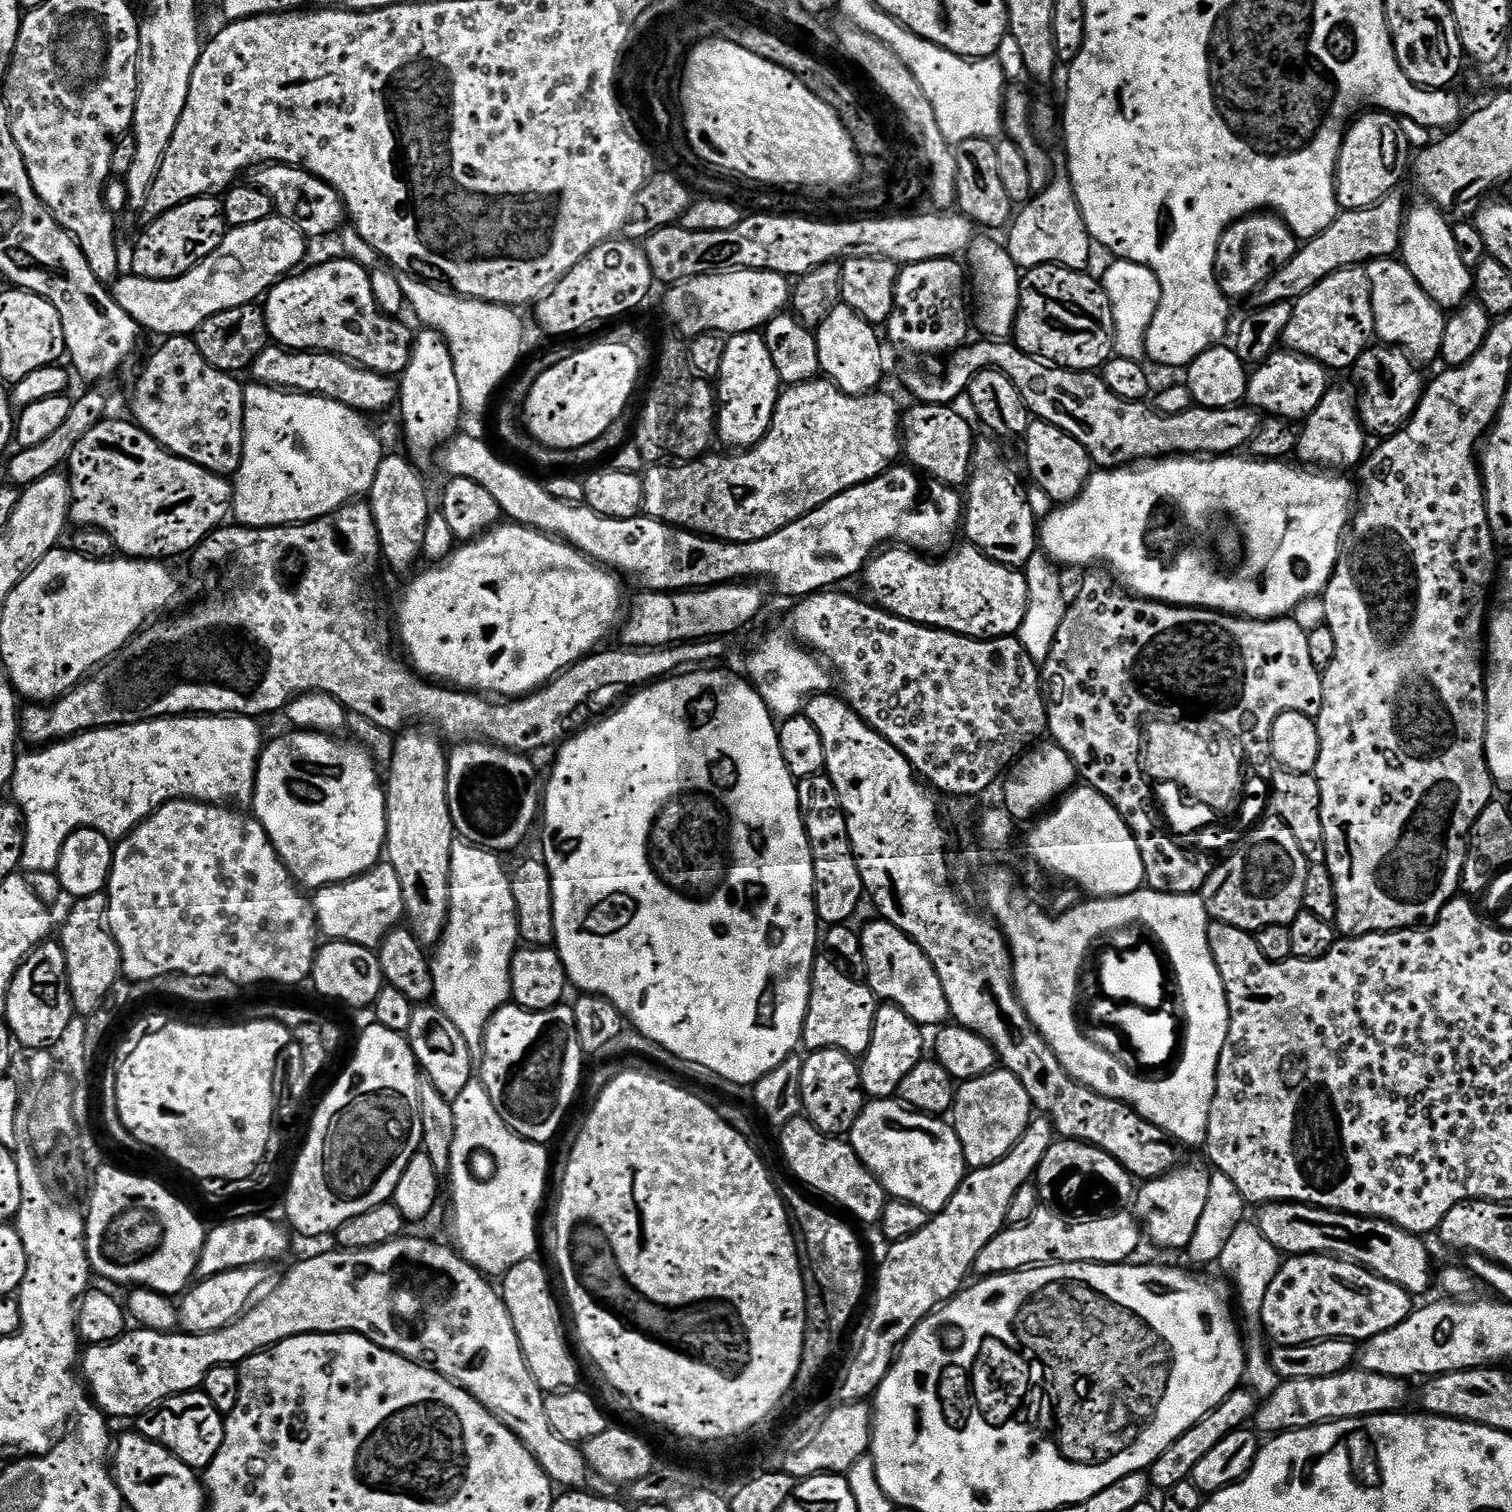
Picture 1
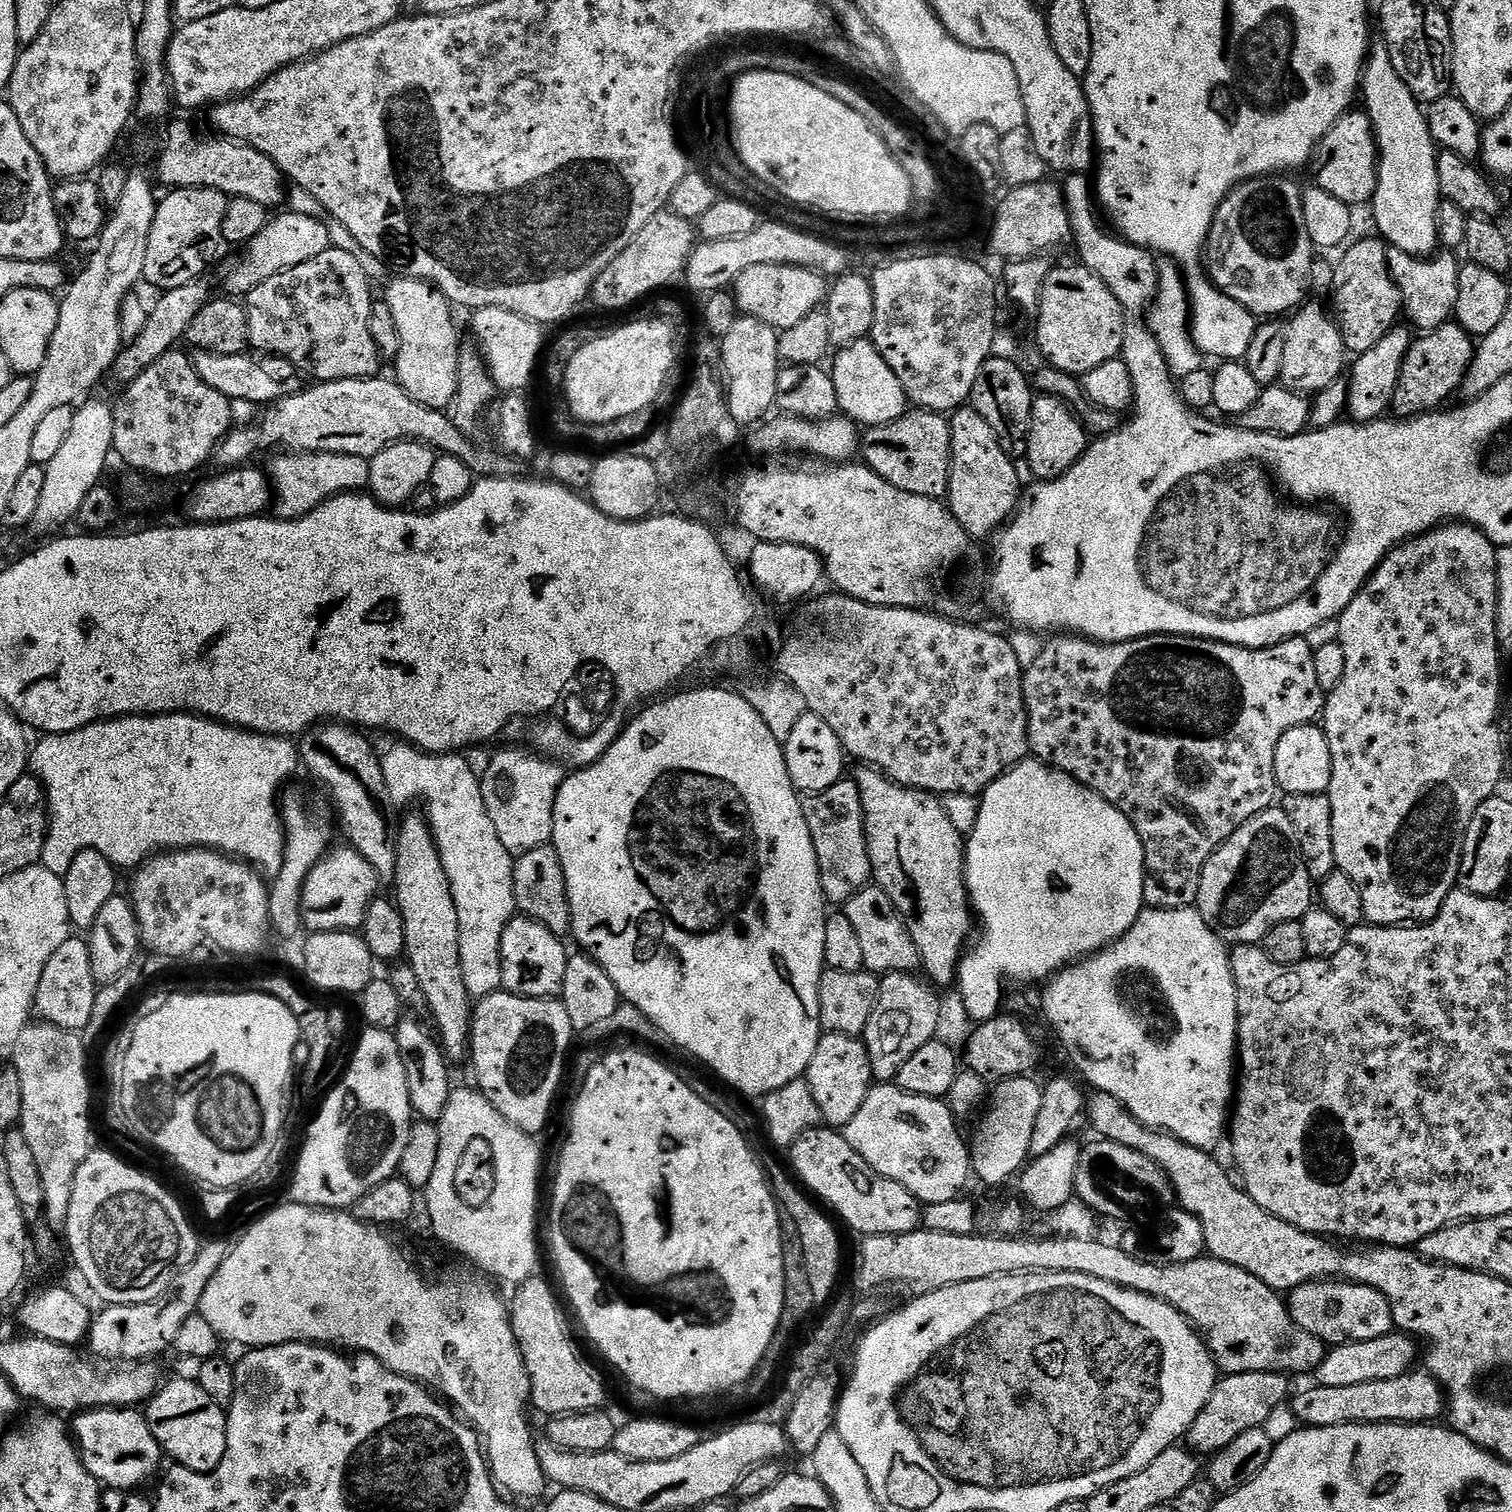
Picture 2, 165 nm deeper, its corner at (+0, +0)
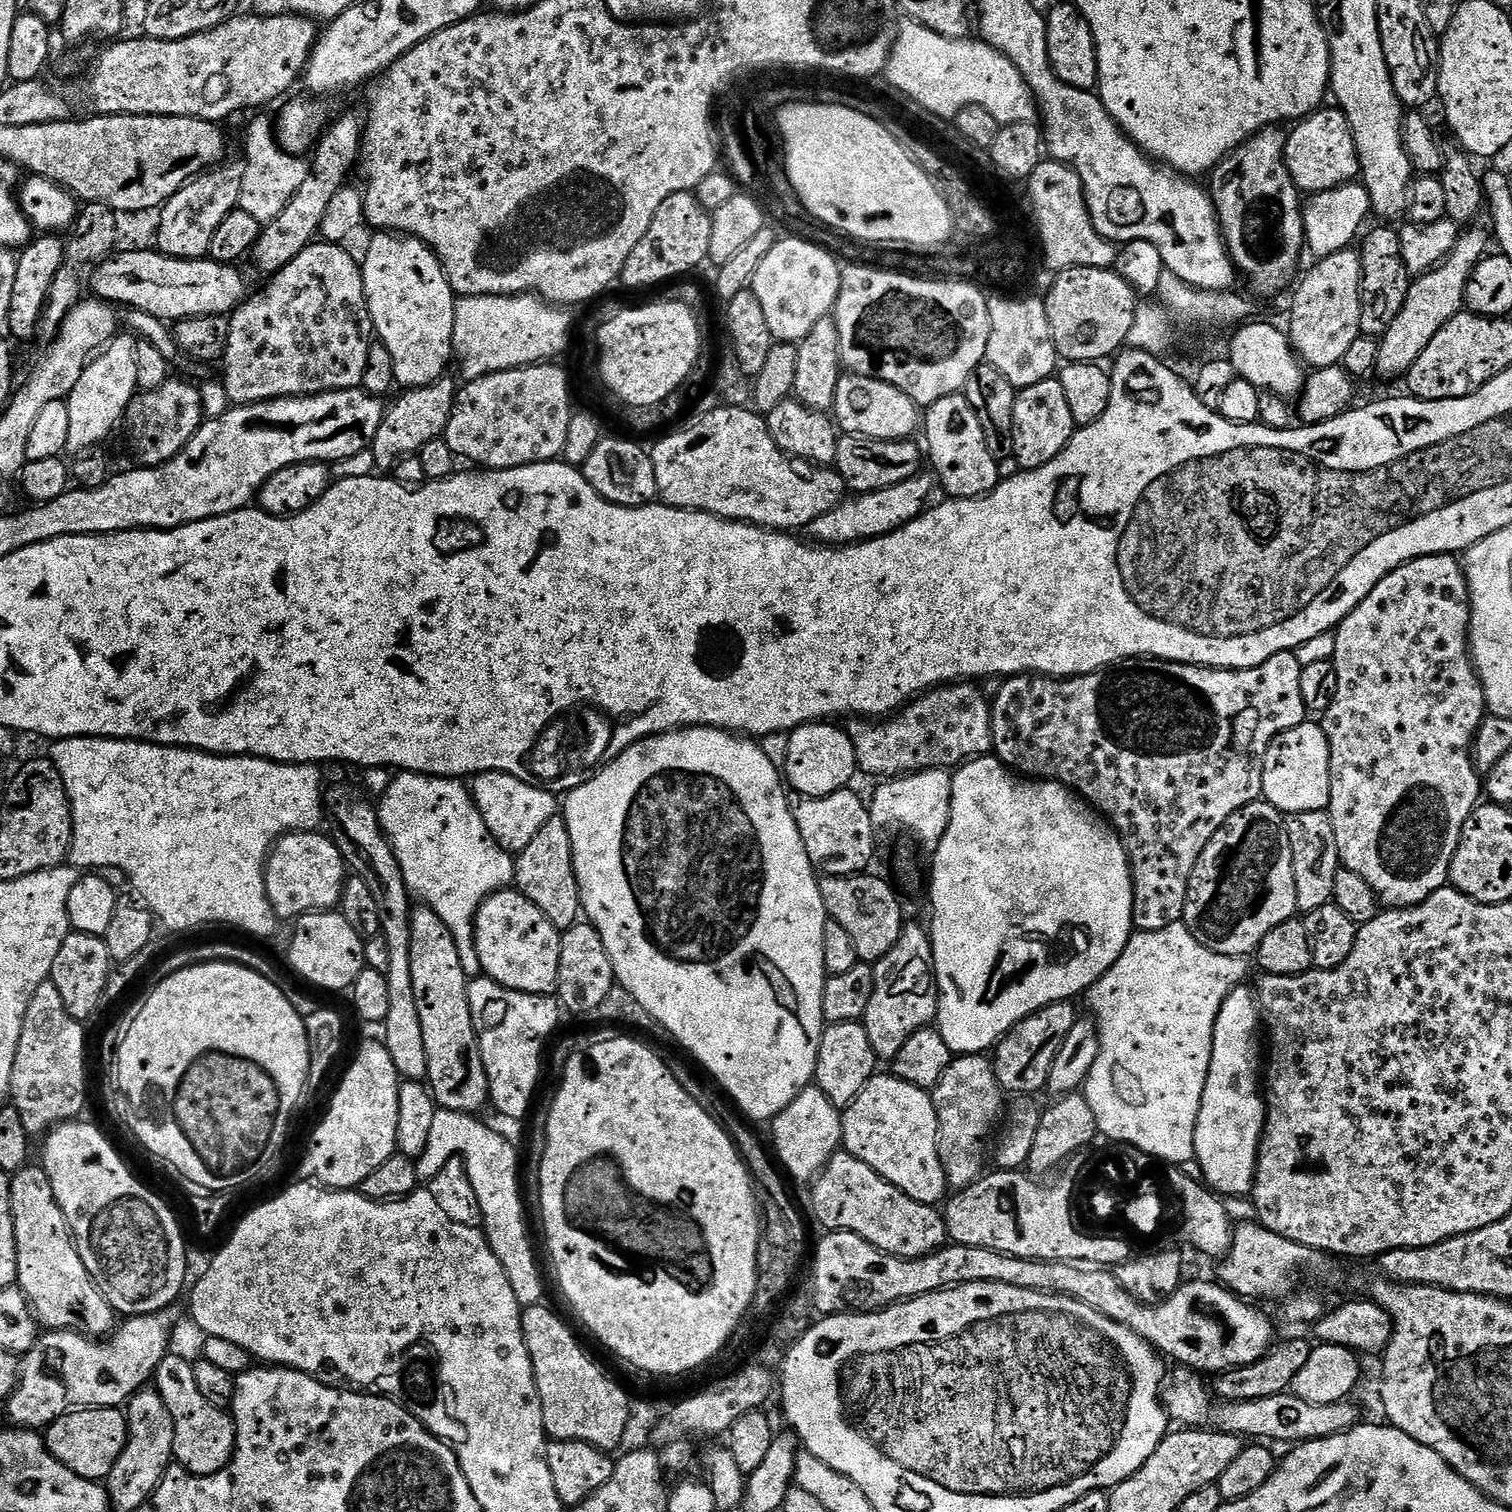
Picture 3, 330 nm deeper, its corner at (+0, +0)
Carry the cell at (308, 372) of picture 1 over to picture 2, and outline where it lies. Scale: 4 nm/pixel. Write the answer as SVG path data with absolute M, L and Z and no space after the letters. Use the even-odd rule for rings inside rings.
M200 349L191 353L192 365L208 386L226 394L228 399L242 399L257 406L268 406L301 391L301 377L288 360L260 352L243 352L238 355L216 356Z

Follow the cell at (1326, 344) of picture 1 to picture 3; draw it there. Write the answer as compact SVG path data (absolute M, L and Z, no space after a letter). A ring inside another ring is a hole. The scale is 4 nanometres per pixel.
M1380 226L1368 237L1363 237L1364 245L1359 245L1360 265L1362 266L1362 282L1360 283L1360 331L1365 336L1381 337L1385 330L1398 318L1398 310L1402 310L1402 302L1406 302L1406 294L1410 283L1410 273L1402 260L1402 242L1400 233L1395 227Z

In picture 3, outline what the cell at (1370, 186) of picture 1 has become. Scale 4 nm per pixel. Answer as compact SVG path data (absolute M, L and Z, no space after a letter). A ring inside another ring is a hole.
M1321 107L1304 117L1288 132L1284 161L1297 188L1304 194L1332 194L1360 175L1360 155L1352 137L1352 127L1339 107Z

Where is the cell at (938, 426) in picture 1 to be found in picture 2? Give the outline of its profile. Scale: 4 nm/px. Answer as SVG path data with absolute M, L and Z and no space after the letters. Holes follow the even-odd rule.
M913 407L894 422L868 428L862 436L862 460L868 468L910 494L943 497L952 469L952 426L947 415Z

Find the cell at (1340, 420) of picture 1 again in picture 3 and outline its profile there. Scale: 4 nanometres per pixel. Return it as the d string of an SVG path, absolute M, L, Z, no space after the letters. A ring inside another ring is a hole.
M1472 226L1461 231L1454 250L1444 259L1443 264L1430 272L1417 275L1409 283L1406 302L1402 302L1402 310L1398 310L1398 318L1394 318L1394 322L1390 322L1383 336L1379 337L1380 350L1375 370L1377 377L1385 376L1388 380L1394 379L1395 376L1407 377L1410 366L1418 362L1422 350L1430 346L1434 334L1438 334L1438 330L1442 330L1442 326L1446 326L1450 318L1465 311L1464 295L1472 277L1472 271L1490 252L1489 229L1476 227L1480 226Z

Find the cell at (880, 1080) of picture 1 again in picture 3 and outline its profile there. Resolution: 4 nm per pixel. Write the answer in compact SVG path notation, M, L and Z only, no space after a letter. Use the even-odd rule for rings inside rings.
M912 922L905 923L898 942L894 942L894 950L874 965L874 994L862 1021L866 1034L870 1034L870 1046L874 1046L877 1061L892 1061L898 1050L906 1046L910 1034L929 1027L935 1021L939 1001L929 933Z

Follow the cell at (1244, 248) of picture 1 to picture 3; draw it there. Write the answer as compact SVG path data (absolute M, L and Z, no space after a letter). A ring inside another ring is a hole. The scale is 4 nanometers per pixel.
M1266 127L1220 161L1210 173L1212 205L1220 219L1228 255L1237 273L1243 279L1245 276L1260 296L1276 296L1288 287L1291 289L1301 271L1300 255L1306 252L1302 193L1294 178L1290 178L1284 161L1287 141L1288 132L1283 127Z

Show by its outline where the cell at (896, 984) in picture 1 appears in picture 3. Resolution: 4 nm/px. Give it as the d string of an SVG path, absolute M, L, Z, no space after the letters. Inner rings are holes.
M872 875L824 876L820 880L820 893L831 920L849 932L860 961L875 965L876 961L894 950L894 942L898 942L902 934L906 917L896 901L895 890L882 877Z

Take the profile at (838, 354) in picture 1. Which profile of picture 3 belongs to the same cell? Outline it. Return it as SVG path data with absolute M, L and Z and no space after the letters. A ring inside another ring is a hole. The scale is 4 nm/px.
M841 375L835 412L839 431L849 436L865 436L867 440L907 440L918 432L918 406L902 390L874 378Z

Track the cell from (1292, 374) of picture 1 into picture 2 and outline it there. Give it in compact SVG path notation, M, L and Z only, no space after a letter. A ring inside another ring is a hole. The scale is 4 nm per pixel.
M1305 303L1291 317L1293 320L1287 321L1284 333L1286 352L1282 358L1282 374L1279 383L1291 392L1301 394L1320 392L1326 386L1330 386L1330 382L1334 382L1334 378L1338 378L1345 371L1344 333L1340 331L1339 323L1329 313L1328 317L1318 305L1312 303Z

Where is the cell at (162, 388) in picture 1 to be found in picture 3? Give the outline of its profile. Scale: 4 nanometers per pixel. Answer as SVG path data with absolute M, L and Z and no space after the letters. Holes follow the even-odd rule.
M170 378L154 390L133 396L130 406L124 411L122 424L128 427L128 444L136 455L135 463L145 468L157 468L184 451L205 419L200 388Z

